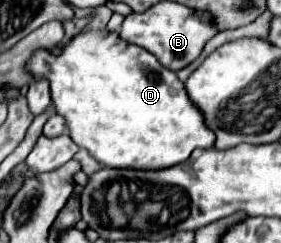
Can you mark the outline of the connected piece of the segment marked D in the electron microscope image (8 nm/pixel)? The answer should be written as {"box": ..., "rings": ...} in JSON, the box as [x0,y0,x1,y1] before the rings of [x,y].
{"box":[25,31,213,169],"rings":[[[81,31],[63,45],[59,55],[53,55],[49,49],[37,49],[33,51],[25,69],[31,75],[31,83],[39,79],[49,81],[51,101],[55,111],[65,119],[69,137],[79,147],[87,149],[101,165],[161,169],[183,163],[195,149],[213,147],[213,131],[205,127],[201,113],[197,107],[193,107],[193,103],[189,103],[185,87],[177,75],[163,67],[155,55],[143,47],[125,43],[117,31]]]}

